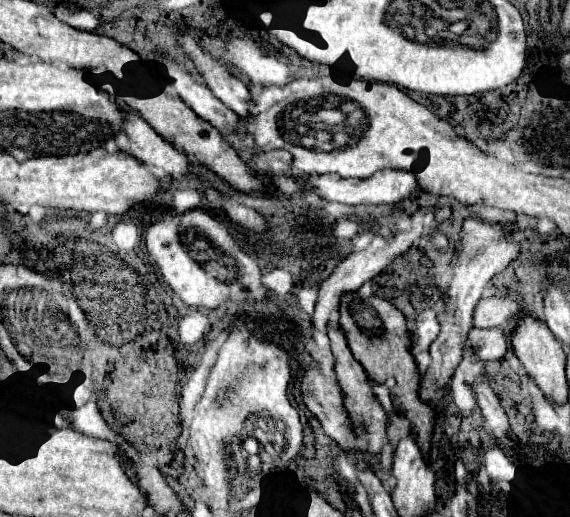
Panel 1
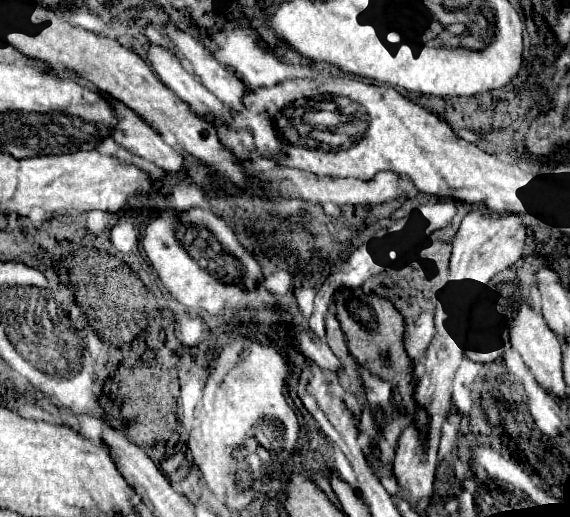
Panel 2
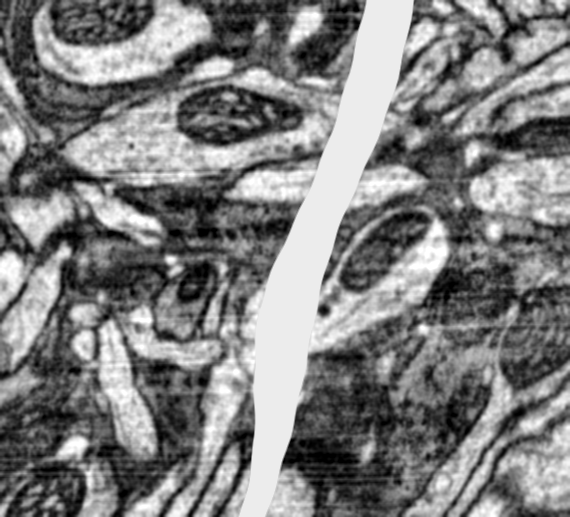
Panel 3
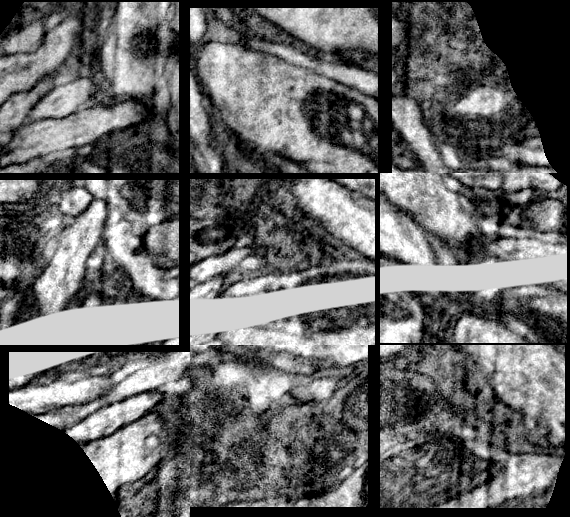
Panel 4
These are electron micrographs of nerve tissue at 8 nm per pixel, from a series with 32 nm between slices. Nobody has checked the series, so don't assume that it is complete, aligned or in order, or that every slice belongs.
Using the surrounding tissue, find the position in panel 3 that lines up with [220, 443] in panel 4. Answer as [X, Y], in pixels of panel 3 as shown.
[387, 442]

